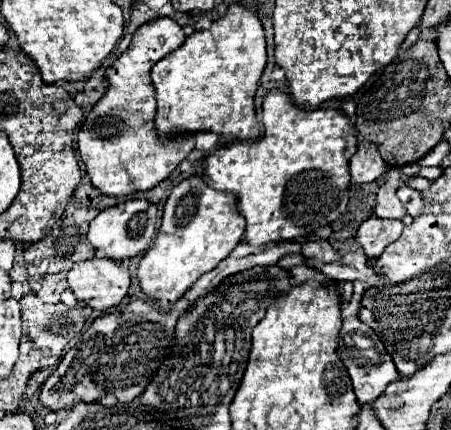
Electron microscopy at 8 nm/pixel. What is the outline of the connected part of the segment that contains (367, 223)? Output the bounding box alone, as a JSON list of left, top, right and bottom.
[355,215,403,257]

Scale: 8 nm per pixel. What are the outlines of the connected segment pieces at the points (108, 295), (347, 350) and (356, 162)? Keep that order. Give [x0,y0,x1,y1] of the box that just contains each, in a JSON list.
[[67,257,131,311],[337,283,399,405],[351,141,391,183]]

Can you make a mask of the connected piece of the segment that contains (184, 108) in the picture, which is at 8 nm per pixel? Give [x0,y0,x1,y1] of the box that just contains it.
[151,5,267,141]

